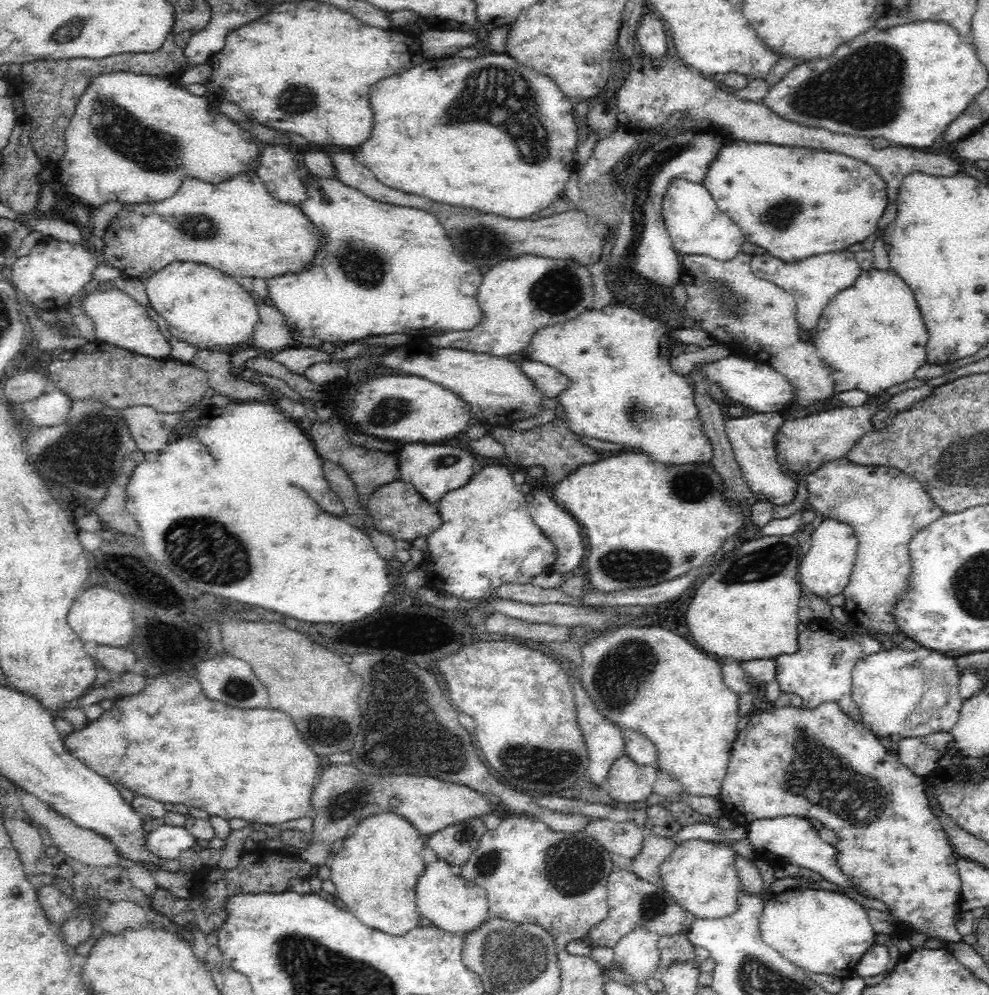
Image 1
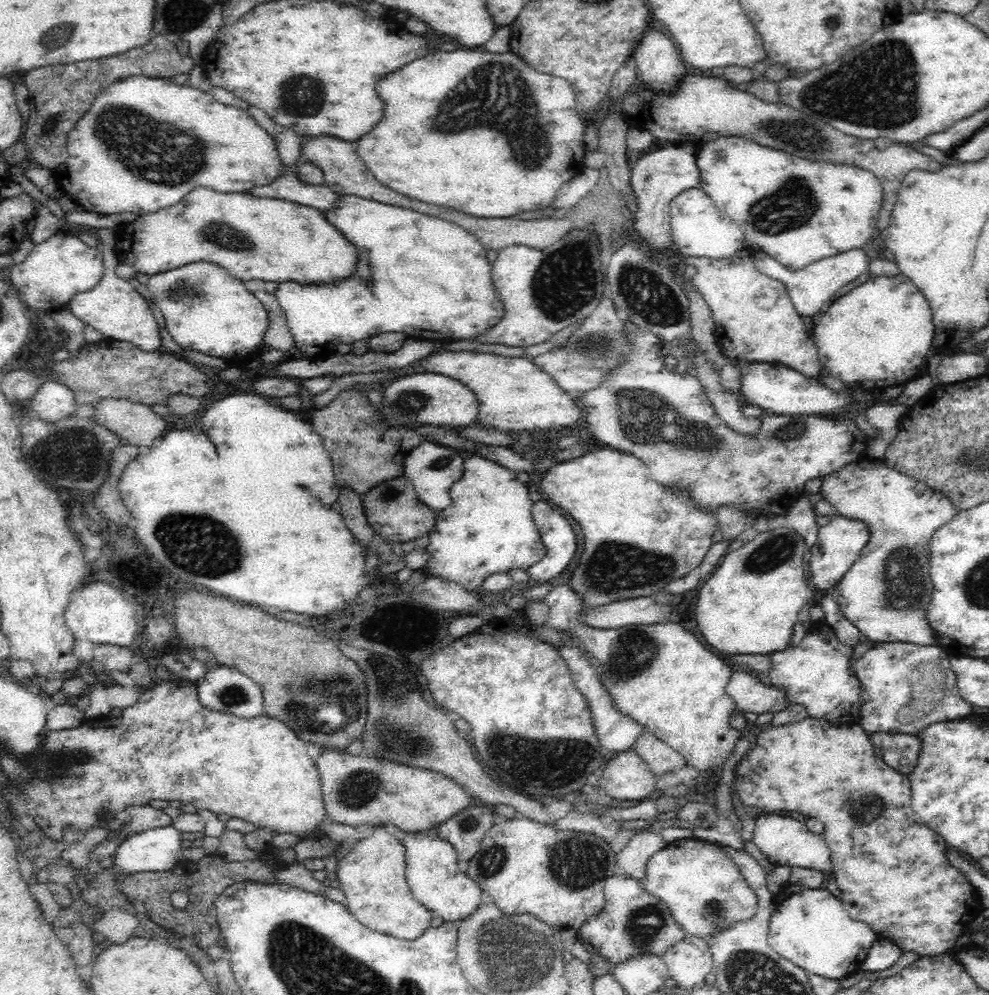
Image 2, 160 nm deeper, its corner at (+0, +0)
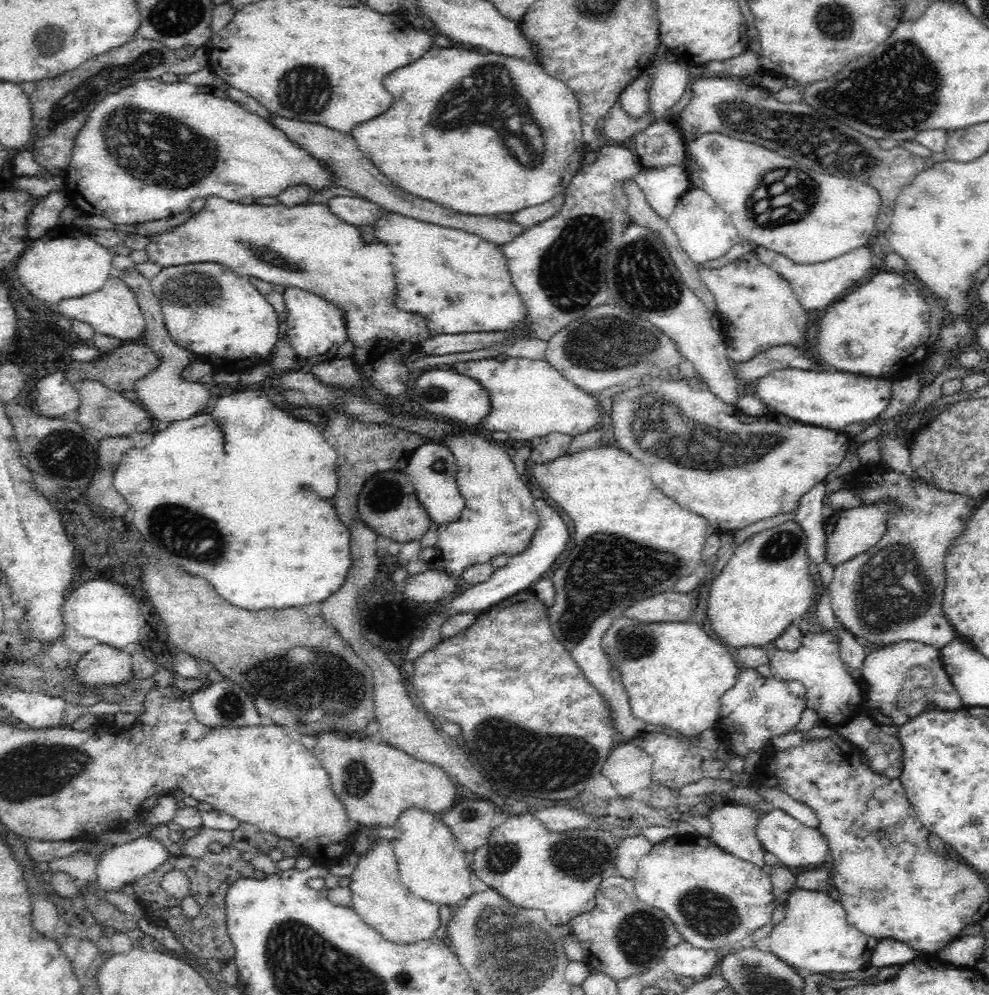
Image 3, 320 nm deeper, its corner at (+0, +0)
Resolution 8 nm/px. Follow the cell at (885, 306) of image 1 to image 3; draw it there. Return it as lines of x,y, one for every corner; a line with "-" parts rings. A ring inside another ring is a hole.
874,272
865,282
825,307
814,351
844,372
897,380
922,365
929,356
931,310
926,298
900,273

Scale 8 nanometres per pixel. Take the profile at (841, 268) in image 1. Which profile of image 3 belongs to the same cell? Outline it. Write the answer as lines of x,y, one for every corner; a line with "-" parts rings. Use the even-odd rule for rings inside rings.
868,245
856,248
843,256
832,258
826,262
816,262
814,264
798,264
786,256
776,253
766,247
757,246
754,251
758,260
778,272
785,278
792,287
794,294
798,297
800,304
807,310
828,307
836,300
858,287
874,274
876,266
872,263
871,248

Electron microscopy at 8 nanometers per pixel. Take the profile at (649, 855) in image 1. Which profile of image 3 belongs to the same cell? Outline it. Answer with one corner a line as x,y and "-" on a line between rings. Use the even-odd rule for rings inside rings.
642,834
628,836
617,847
615,867
619,876
626,879
633,879
636,875
636,868
642,856
648,854
652,843

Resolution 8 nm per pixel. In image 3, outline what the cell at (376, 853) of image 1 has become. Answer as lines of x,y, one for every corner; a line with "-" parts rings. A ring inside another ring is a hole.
375,839
366,856
360,856
358,866
350,879
351,907
368,926
378,931
386,940
412,944
432,939
440,928
440,904
418,898
401,882
392,845
386,839

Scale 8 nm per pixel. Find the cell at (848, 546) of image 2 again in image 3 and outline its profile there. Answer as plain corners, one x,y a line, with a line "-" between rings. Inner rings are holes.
878,500
870,504
861,504
860,506
848,509
838,510
833,516
825,521
826,533
826,560
834,567
841,566
846,562
863,552
866,552
871,546
874,546
883,538
888,528
889,520
899,513
901,508
895,500

